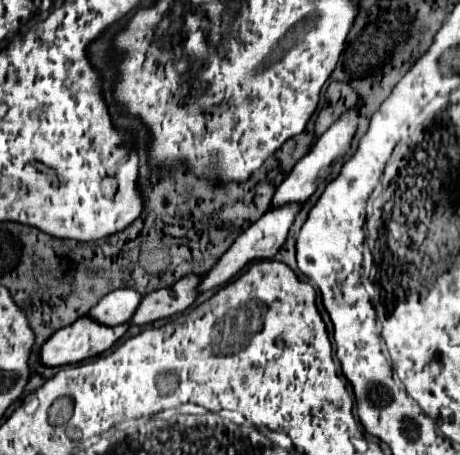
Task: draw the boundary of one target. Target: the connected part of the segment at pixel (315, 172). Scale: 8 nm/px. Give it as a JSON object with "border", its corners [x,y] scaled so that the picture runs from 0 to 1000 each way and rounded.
{"border":[[[780,233],[763,237],[759,251],[750,251],[746,259],[737,259],[680,321],[676,330],[641,360],[641,369],[633,374],[633,382],[611,400],[611,409],[602,413],[598,431],[593,431],[593,444],[589,444],[589,457],[611,457],[620,448],[663,448],[680,422],[689,418],[693,400],[715,387],[720,378],[720,360],[746,343],[754,330],[759,330],[759,316],[767,308],[767,295],[772,295],[772,281],[776,281],[776,255],[780,255]]]}

